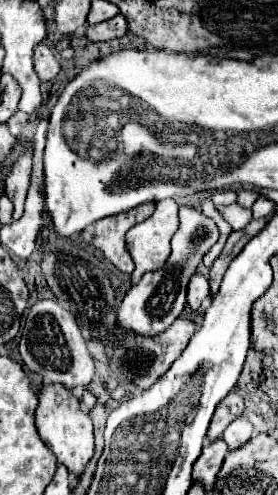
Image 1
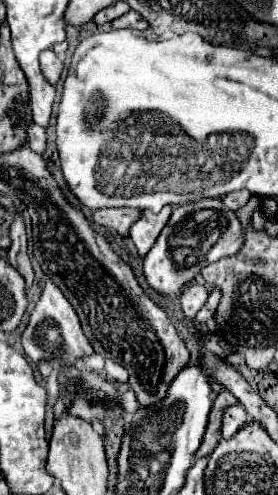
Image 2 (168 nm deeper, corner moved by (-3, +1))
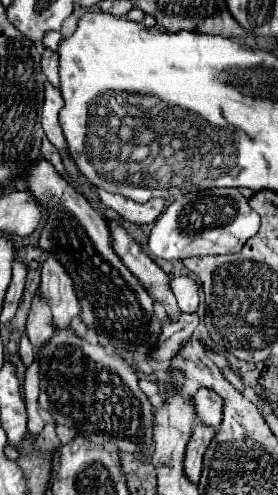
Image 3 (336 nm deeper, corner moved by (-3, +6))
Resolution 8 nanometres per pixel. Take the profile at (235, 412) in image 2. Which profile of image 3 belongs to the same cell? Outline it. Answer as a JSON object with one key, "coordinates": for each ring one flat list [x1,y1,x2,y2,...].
{"coordinates":[[199,388,193,394,193,406,195,406,195,414,199,416,199,420,207,426,217,428,221,424,221,416,223,416,223,400,219,396,215,396,215,392,207,390,207,388]]}

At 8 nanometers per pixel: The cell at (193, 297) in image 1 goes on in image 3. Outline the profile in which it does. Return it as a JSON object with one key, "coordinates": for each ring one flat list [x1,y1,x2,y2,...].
{"coordinates":[[177,276,171,282,171,290,175,292,177,306,181,312,193,314,199,306,199,288,191,276]]}

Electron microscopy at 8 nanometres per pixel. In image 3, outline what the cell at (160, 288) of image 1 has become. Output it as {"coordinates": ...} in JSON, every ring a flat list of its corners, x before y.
{"coordinates":[[209,188,197,194,185,194,181,200,173,200,165,208,151,230,149,252,151,256,165,260,231,254,239,252,243,244,257,234,257,230,259,216,237,188]]}

